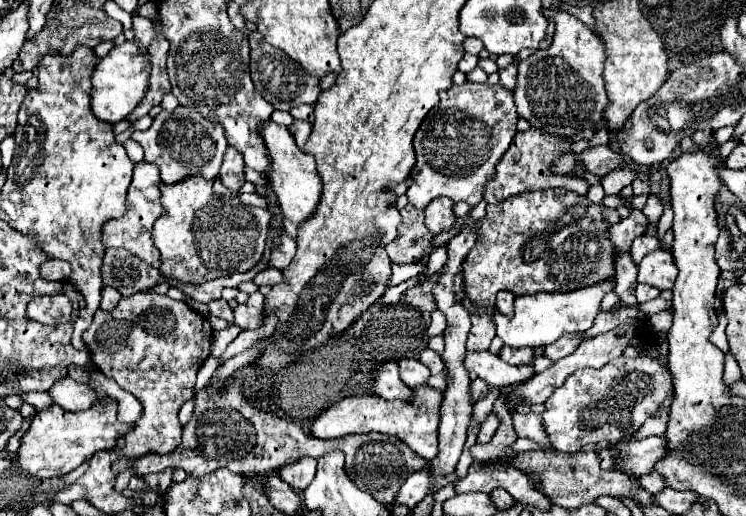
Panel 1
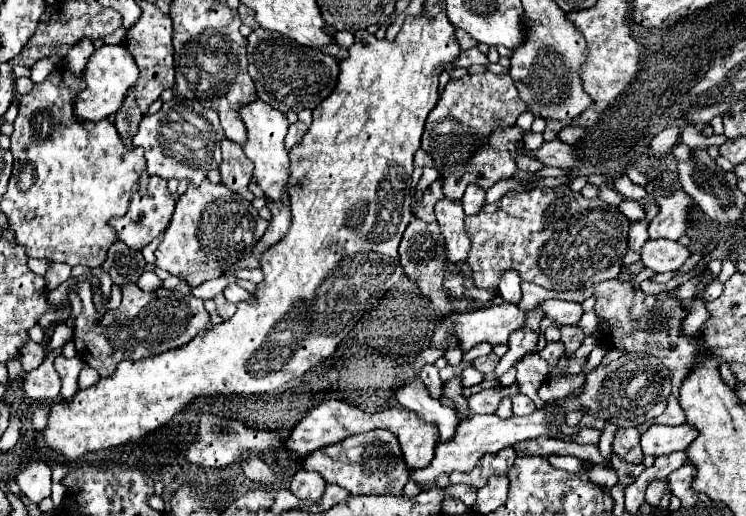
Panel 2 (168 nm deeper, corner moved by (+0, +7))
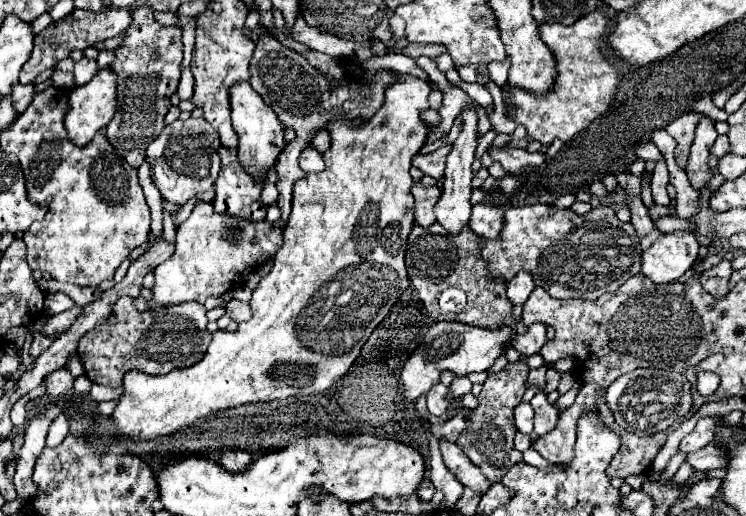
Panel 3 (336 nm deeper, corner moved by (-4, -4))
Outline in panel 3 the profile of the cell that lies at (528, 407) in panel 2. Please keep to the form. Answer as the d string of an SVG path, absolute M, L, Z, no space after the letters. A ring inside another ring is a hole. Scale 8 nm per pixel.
M520 402L514 408L514 422L516 422L518 430L524 434L530 434L534 430L534 410L528 402Z

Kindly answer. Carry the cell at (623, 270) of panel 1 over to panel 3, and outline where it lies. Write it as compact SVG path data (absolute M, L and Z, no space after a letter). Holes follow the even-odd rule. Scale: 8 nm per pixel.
M626 196L626 200L628 200L628 206L630 206L630 210L632 210L632 226L634 226L636 234L638 234L640 238L644 238L644 236L650 234L652 230L656 230L656 224L654 224L654 220L650 218L648 208L644 206L644 202L642 202L640 198L630 198L630 196Z

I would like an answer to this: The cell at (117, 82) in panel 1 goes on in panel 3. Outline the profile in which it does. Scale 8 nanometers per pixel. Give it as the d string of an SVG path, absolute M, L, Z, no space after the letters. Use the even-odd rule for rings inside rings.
M100 68L88 84L76 86L70 92L70 110L68 110L66 120L64 120L64 126L68 130L68 138L72 142L76 142L76 146L86 146L92 140L92 136L100 128L106 128L106 124L114 118L116 108L118 108L116 100L118 100L118 96L116 96L116 74L110 68Z

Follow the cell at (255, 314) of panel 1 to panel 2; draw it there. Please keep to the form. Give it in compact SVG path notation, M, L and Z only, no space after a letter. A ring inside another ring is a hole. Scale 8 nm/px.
M232 283L232 285L228 285L228 287L224 289L224 297L226 297L226 301L230 301L230 303L240 303L240 301L246 301L246 299L250 297L250 293L244 291L242 287L238 287L236 283Z

